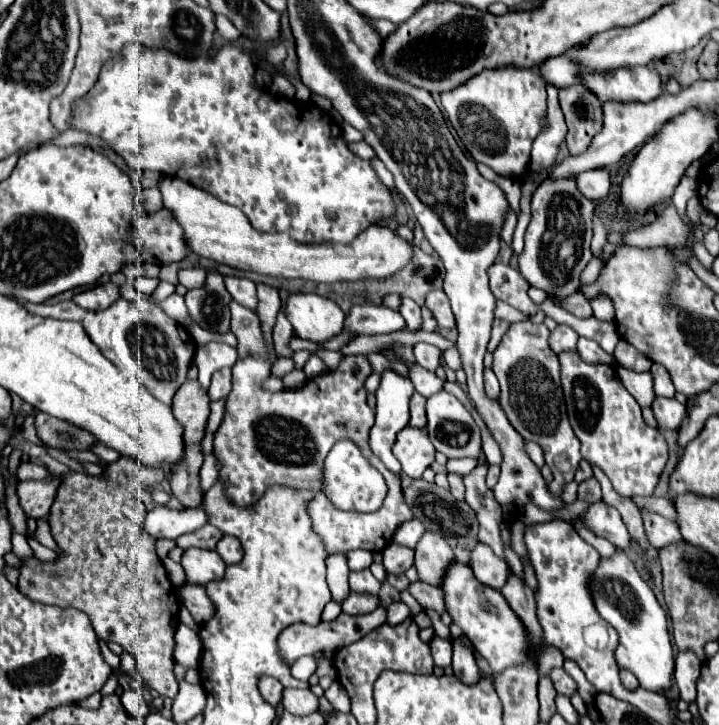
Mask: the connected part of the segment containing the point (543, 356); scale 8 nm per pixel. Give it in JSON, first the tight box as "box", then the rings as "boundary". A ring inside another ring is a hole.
{"box":[493,322,581,494],"boundary":[[[515,322],[509,326],[501,344],[493,352],[493,372],[499,380],[499,404],[505,410],[509,422],[525,440],[535,440],[543,452],[545,462],[553,472],[553,481],[549,484],[553,494],[561,494],[563,484],[573,480],[577,464],[581,460],[579,454],[579,438],[573,434],[567,406],[561,388],[561,364],[559,356],[549,348],[549,330],[543,324],[533,322]],[[533,364],[541,364],[543,374],[531,380]]]}

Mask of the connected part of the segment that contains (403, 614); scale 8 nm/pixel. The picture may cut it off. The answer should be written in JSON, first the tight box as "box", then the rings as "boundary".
{"box":[387,601,410,626],"boundary":[[[401,601],[393,602],[387,607],[387,623],[393,626],[410,616],[409,608]]]}

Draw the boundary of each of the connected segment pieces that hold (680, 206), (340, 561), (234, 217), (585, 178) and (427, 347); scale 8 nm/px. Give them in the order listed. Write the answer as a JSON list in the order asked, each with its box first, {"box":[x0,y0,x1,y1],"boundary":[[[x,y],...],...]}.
[{"box":[671,176,697,224],"boundary":[[[683,176],[681,182],[679,182],[679,186],[677,186],[677,190],[675,190],[675,194],[673,194],[673,198],[671,198],[671,202],[673,202],[675,208],[679,210],[681,220],[683,220],[685,224],[691,224],[691,220],[689,220],[687,214],[685,214],[687,200],[689,200],[691,196],[697,196],[697,180],[691,178],[691,176]]]},{"box":[325,554,349,602],"boundary":[[[331,554],[325,560],[327,564],[327,584],[331,590],[333,600],[343,602],[343,598],[349,594],[349,568],[347,568],[347,558],[345,554]]]},{"box":[159,178,413,284],"boundary":[[[165,178],[161,180],[159,188],[163,194],[163,206],[173,210],[175,218],[181,220],[189,248],[205,258],[213,258],[215,262],[227,264],[241,272],[333,284],[345,280],[353,282],[369,278],[391,278],[413,260],[413,244],[381,224],[367,226],[349,244],[303,244],[295,242],[287,234],[269,234],[255,230],[249,218],[245,218],[239,208],[221,202],[213,194],[191,186],[189,182]]]},{"box":[577,168,611,200],"boundary":[[[607,168],[581,172],[577,176],[577,186],[589,200],[603,200],[611,190],[611,174]]]},{"box":[413,342,441,370],"boundary":[[[417,342],[413,346],[413,354],[415,354],[415,360],[417,364],[421,364],[423,368],[427,370],[435,370],[439,366],[439,356],[441,356],[441,350],[433,344],[427,344],[427,342]]]}]

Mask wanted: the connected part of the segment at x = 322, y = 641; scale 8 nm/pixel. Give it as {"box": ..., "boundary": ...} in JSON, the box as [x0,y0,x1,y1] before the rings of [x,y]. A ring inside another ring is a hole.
{"box":[277,606,385,666],"boundary":[[[377,606],[377,610],[373,610],[369,614],[357,614],[357,616],[339,614],[333,622],[319,622],[317,626],[291,624],[277,638],[279,656],[283,658],[283,662],[287,666],[293,666],[293,662],[301,656],[307,656],[307,654],[313,654],[319,650],[321,652],[333,652],[333,650],[339,650],[341,646],[349,646],[349,644],[357,642],[357,638],[363,638],[365,634],[369,634],[369,630],[375,630],[377,626],[381,626],[381,622],[385,622],[385,608],[383,606]]]}

